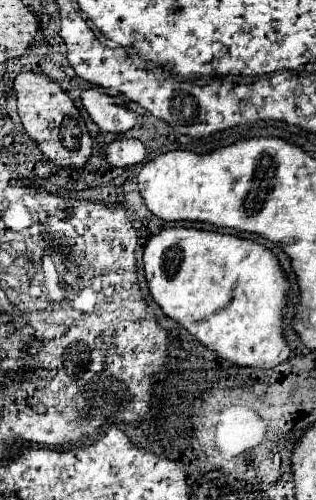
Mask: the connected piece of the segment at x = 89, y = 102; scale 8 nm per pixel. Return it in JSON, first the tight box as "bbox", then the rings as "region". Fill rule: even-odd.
{"bbox":[82,90,136,134],"region":[[[102,90],[82,92],[82,106],[90,120],[104,132],[124,134],[136,122],[136,112],[130,110],[120,96],[108,96]]]}

